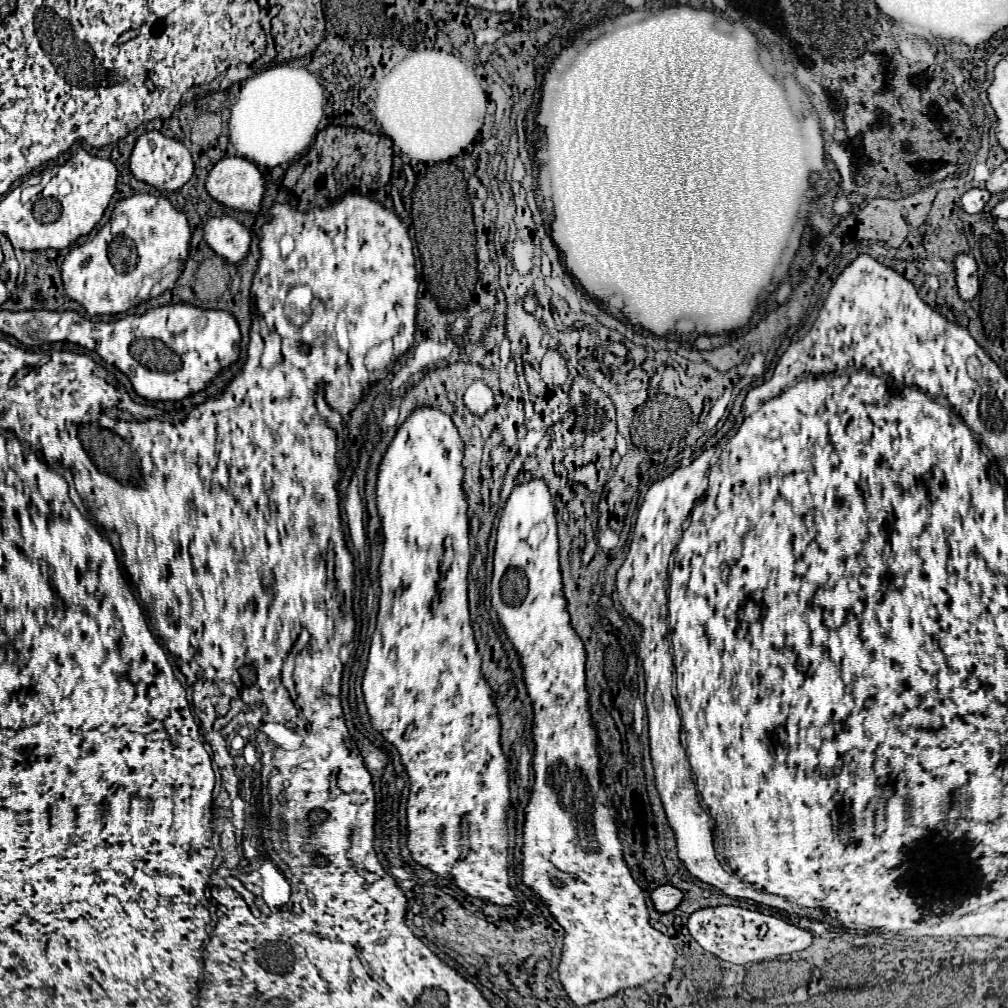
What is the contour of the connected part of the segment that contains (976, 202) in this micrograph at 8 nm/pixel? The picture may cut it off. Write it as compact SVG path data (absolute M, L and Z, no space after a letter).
M970 189L962 195L960 203L966 213L980 213L988 203L988 199L990 199L990 193L986 189Z

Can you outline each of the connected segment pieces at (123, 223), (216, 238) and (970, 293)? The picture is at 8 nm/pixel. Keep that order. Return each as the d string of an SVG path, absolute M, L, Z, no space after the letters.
M136 193L128 199L120 199L112 211L110 221L98 229L98 233L68 251L62 261L62 283L70 299L78 301L90 315L116 315L128 311L136 305L136 295L142 287L142 279L146 275L154 275L156 283L150 291L150 297L158 297L166 289L172 289L178 275L182 273L182 265L190 251L190 227L186 215L170 205L170 201L162 195L152 193Z
M210 217L202 221L202 231L206 245L230 263L238 263L246 257L250 247L250 231L234 217Z
M960 253L954 259L954 267L956 267L956 285L958 285L958 293L964 301L974 299L974 295L980 289L978 283L978 267L972 255L968 253Z

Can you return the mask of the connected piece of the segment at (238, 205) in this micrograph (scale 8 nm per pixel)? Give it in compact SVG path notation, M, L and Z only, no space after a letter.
M222 157L206 177L206 191L226 207L258 213L264 177L248 159Z

